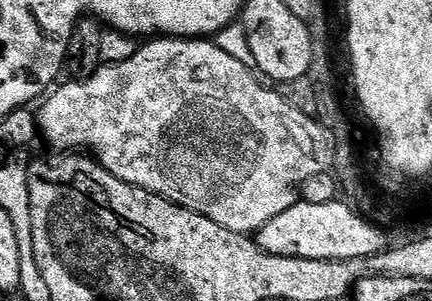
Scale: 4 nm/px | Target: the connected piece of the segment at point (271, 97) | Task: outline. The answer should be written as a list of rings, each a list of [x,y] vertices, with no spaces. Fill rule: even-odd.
[[[154,37],[143,43],[146,44],[135,55],[130,55],[119,63],[107,62],[99,67],[98,72],[92,77],[69,81],[70,83],[64,84],[63,87],[55,86],[54,92],[53,90],[49,92],[50,100],[43,105],[42,111],[37,112],[38,129],[41,138],[43,140],[46,138],[58,150],[55,152],[89,153],[105,171],[112,173],[112,177],[120,177],[120,181],[128,185],[148,189],[184,209],[192,209],[216,221],[216,225],[224,225],[224,229],[243,233],[258,232],[265,223],[272,221],[272,217],[284,213],[284,209],[299,202],[300,188],[304,181],[308,181],[312,173],[320,173],[331,166],[332,143],[318,120],[293,108],[274,89],[266,88],[265,82],[258,83],[259,76],[244,69],[244,65],[240,65],[236,57],[228,57],[228,53],[224,53],[224,49],[220,49],[217,42],[206,37]]]

